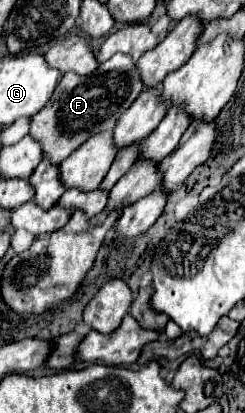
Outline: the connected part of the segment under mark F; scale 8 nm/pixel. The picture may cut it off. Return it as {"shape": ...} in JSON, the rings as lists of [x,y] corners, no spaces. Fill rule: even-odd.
{"shape":[[[114,54],[110,60],[102,62],[94,74],[64,74],[60,78],[50,104],[32,118],[30,126],[30,136],[40,144],[44,158],[50,160],[52,166],[66,160],[90,136],[108,132],[116,126],[124,110],[130,108],[142,92],[142,82],[138,80],[138,72],[134,72],[134,64],[136,62],[130,60],[130,56]]]}

